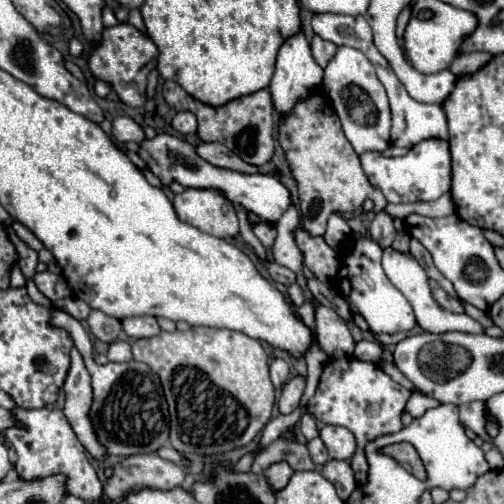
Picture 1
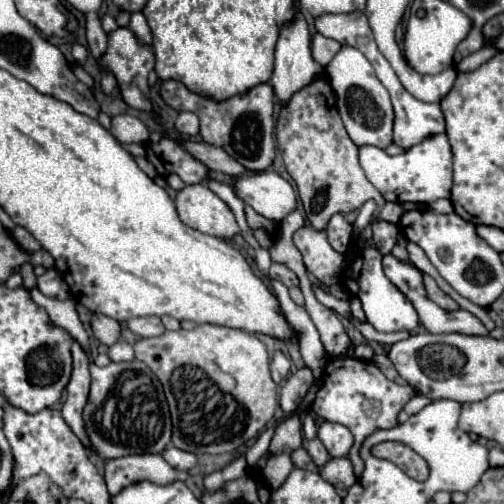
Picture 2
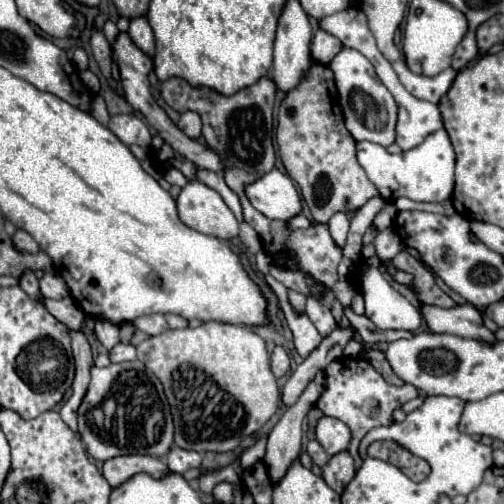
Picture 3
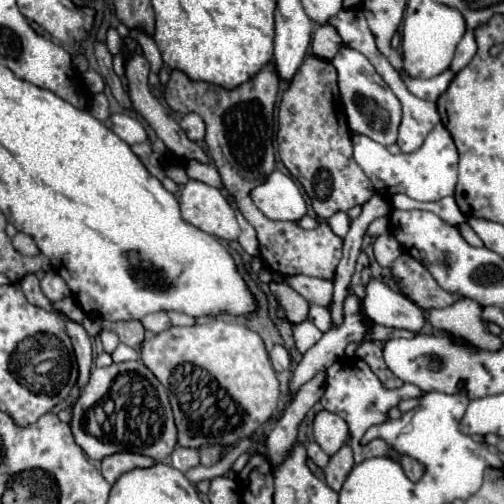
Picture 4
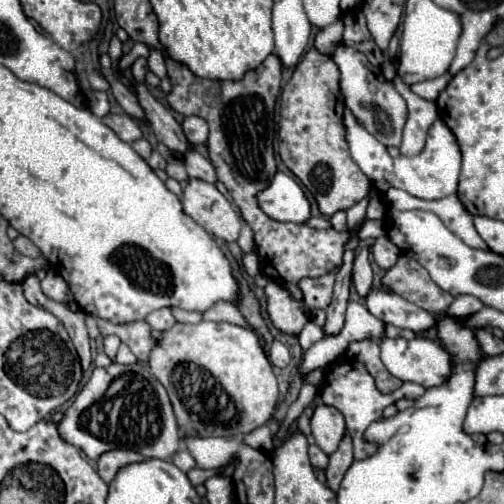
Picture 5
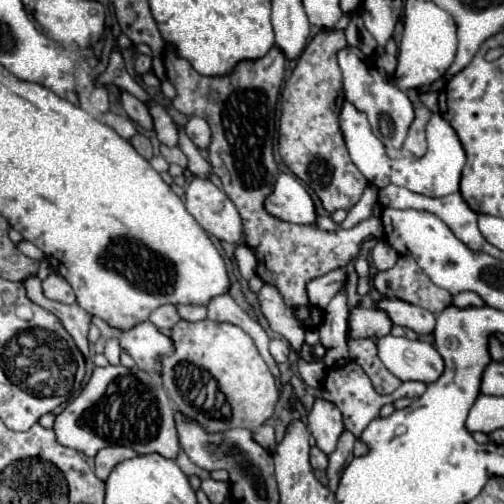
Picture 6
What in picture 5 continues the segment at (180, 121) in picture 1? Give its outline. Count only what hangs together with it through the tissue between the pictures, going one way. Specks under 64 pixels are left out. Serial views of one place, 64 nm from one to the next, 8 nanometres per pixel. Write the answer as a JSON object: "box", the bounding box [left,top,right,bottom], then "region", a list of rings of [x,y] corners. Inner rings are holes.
{"box":[182,116,208,146],"region":[[[186,116],[182,122],[182,128],[184,128],[190,144],[194,144],[194,146],[204,144],[208,138],[208,124],[200,116]]]}

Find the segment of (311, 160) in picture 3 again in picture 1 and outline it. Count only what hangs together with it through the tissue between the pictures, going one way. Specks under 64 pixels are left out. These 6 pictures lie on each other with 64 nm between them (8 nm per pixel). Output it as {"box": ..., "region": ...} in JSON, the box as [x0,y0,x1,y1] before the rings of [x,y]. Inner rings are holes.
{"box":[278,90,381,236],"region":[[[316,90],[314,94],[310,94],[304,102],[298,102],[296,108],[292,110],[292,114],[280,122],[278,140],[280,140],[280,146],[282,146],[282,150],[286,154],[286,158],[288,158],[292,176],[298,182],[300,226],[310,236],[322,236],[324,234],[326,220],[330,218],[332,212],[352,212],[352,210],[360,208],[366,198],[369,197],[369,199],[374,201],[373,197],[376,197],[378,192],[381,193],[370,183],[368,176],[362,172],[358,154],[352,150],[350,142],[346,140],[338,116],[332,112],[332,106],[328,104],[328,98],[324,98],[320,94],[320,90]]]}

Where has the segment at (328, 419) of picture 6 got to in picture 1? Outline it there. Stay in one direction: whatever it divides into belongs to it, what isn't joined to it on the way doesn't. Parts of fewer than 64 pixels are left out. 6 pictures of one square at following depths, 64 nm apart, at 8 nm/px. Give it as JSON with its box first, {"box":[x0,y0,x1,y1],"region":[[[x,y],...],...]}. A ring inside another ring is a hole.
{"box":[320,426,356,460],"region":[[[324,426],[320,438],[334,460],[350,460],[356,452],[356,438],[342,426]]]}

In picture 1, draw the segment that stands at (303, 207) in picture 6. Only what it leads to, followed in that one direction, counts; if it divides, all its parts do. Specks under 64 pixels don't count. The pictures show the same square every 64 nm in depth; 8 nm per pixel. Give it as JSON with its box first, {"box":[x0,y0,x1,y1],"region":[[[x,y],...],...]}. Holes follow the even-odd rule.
{"box":[138,132,290,222],"region":[[[162,132],[152,140],[142,140],[138,156],[148,164],[150,172],[158,176],[164,186],[178,182],[184,188],[218,190],[230,202],[242,206],[246,212],[254,212],[260,220],[266,222],[276,222],[290,206],[290,192],[274,174],[242,174],[242,172],[232,172],[228,168],[216,168],[214,164],[208,164],[208,160],[196,156],[196,146],[188,144],[186,140],[180,140],[174,134]]]}

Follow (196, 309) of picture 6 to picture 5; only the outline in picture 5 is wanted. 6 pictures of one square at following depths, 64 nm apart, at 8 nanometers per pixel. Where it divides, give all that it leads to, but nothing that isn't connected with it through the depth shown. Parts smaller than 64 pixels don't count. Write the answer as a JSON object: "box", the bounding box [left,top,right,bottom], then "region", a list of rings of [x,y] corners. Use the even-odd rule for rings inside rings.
{"box":[172,308,202,324],"region":[[[174,308],[172,314],[174,314],[174,318],[178,322],[184,322],[184,324],[198,324],[202,320],[202,314],[200,312],[186,312],[182,308]]]}

